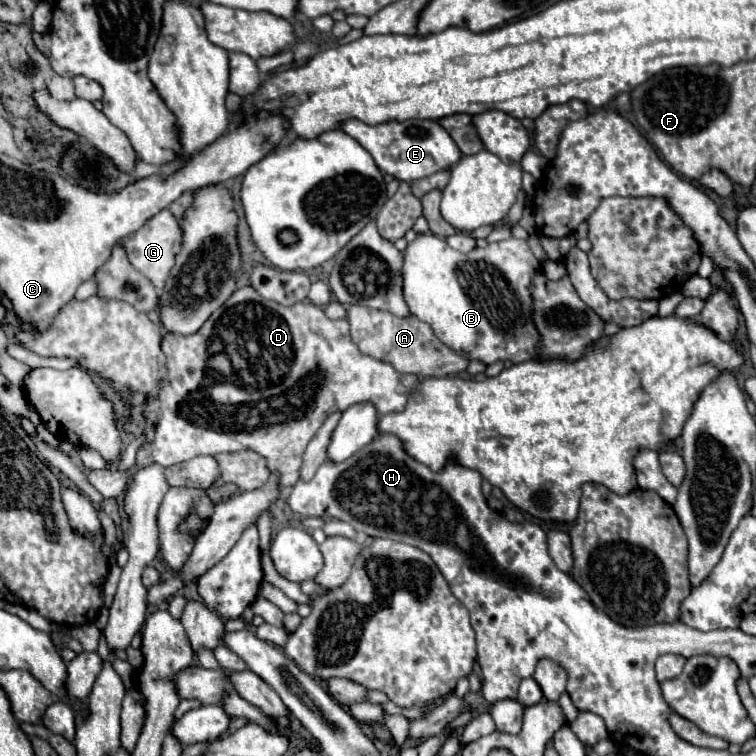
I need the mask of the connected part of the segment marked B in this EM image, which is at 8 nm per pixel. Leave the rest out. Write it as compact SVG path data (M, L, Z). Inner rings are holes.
M420 234L414 242L408 244L404 252L404 298L410 312L422 322L428 322L434 334L450 350L462 356L472 354L472 360L480 360L484 364L492 364L496 360L510 360L520 364L536 358L540 346L540 334L532 320L532 278L540 266L540 260L532 254L526 240L508 238L462 254L434 234Z

